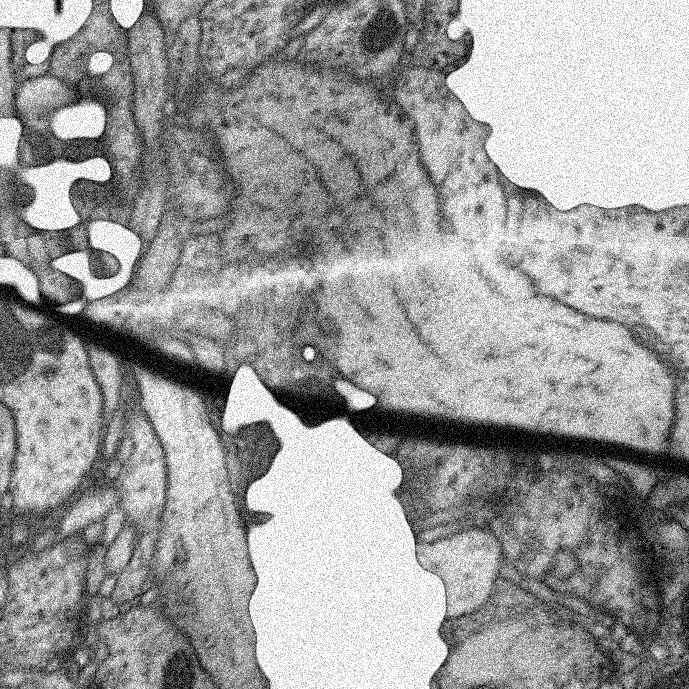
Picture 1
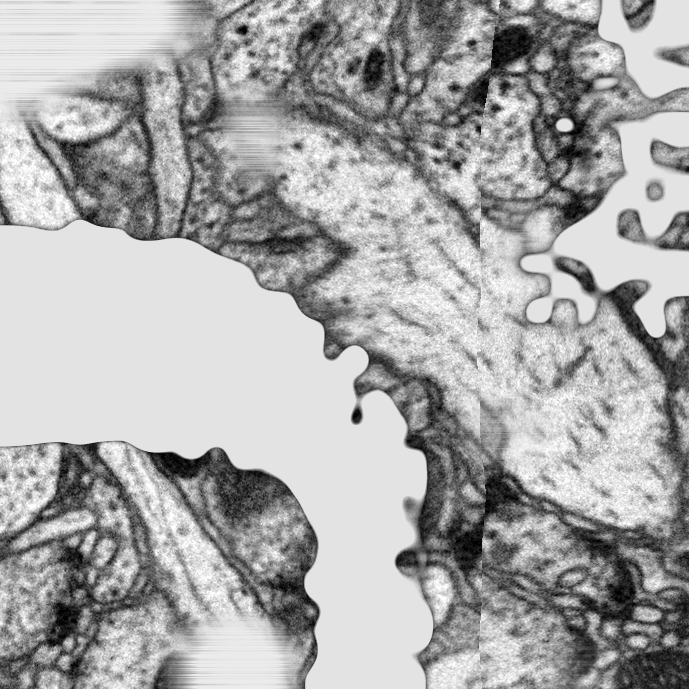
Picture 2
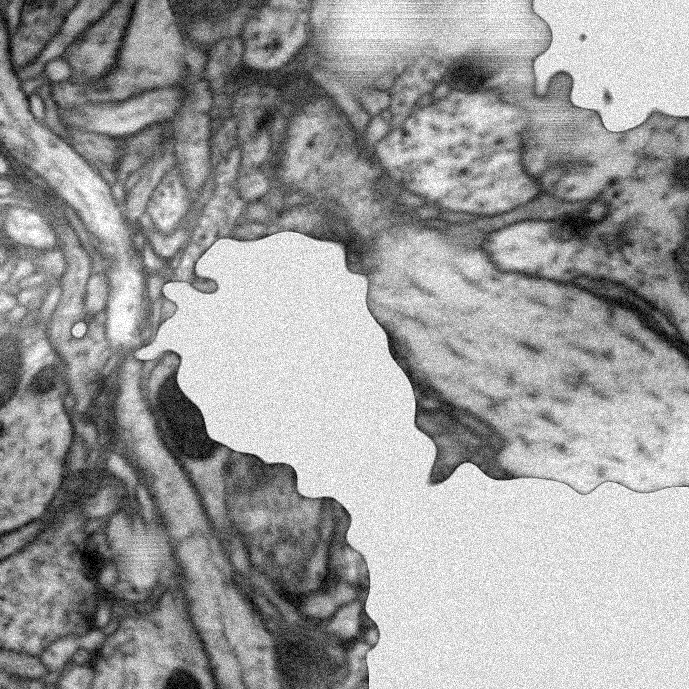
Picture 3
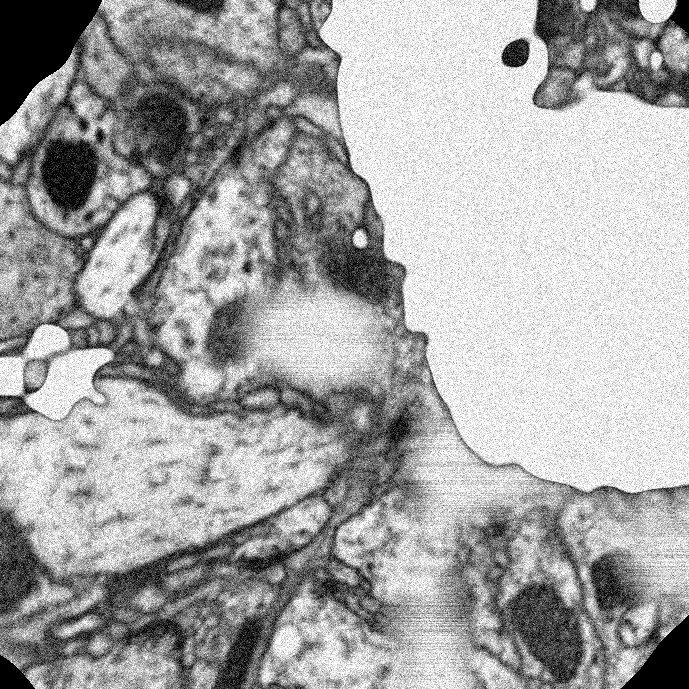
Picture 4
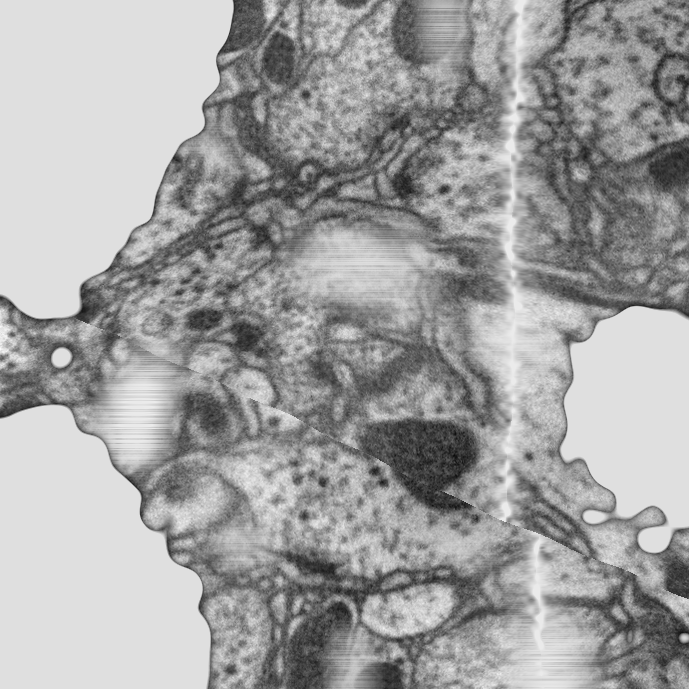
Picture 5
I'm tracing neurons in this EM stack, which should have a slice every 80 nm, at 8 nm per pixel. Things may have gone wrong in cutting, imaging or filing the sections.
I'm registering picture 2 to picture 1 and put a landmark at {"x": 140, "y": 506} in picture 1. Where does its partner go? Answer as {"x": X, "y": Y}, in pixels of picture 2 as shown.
{"x": 107, "y": 530}

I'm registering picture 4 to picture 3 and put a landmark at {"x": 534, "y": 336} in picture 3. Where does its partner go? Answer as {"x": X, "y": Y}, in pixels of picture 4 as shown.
{"x": 244, "y": 483}

